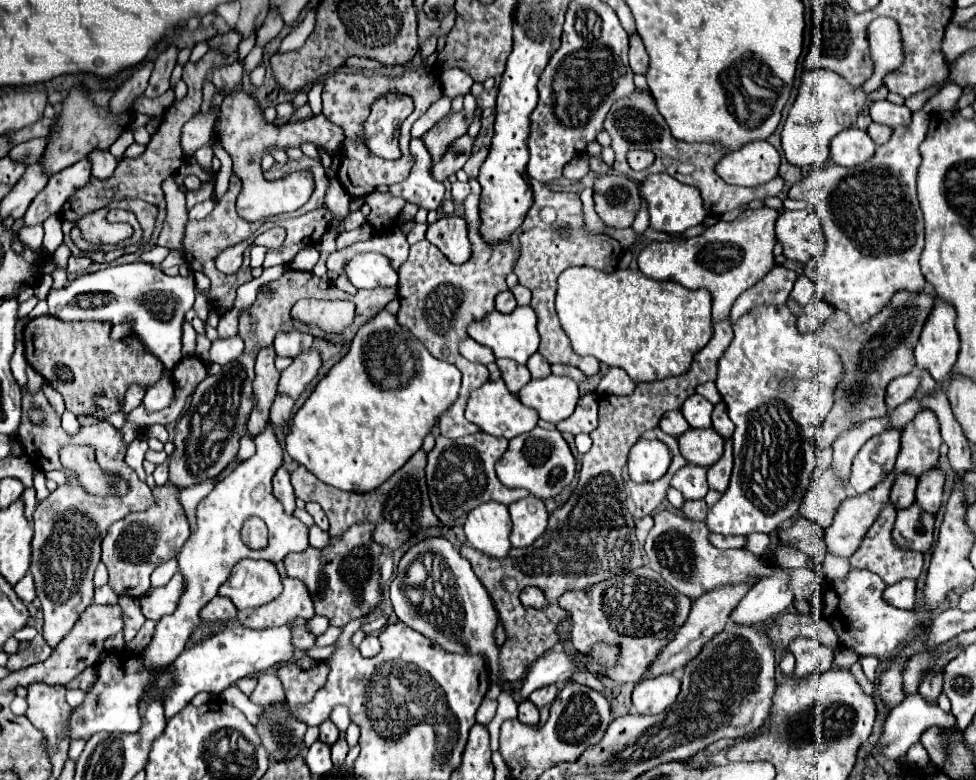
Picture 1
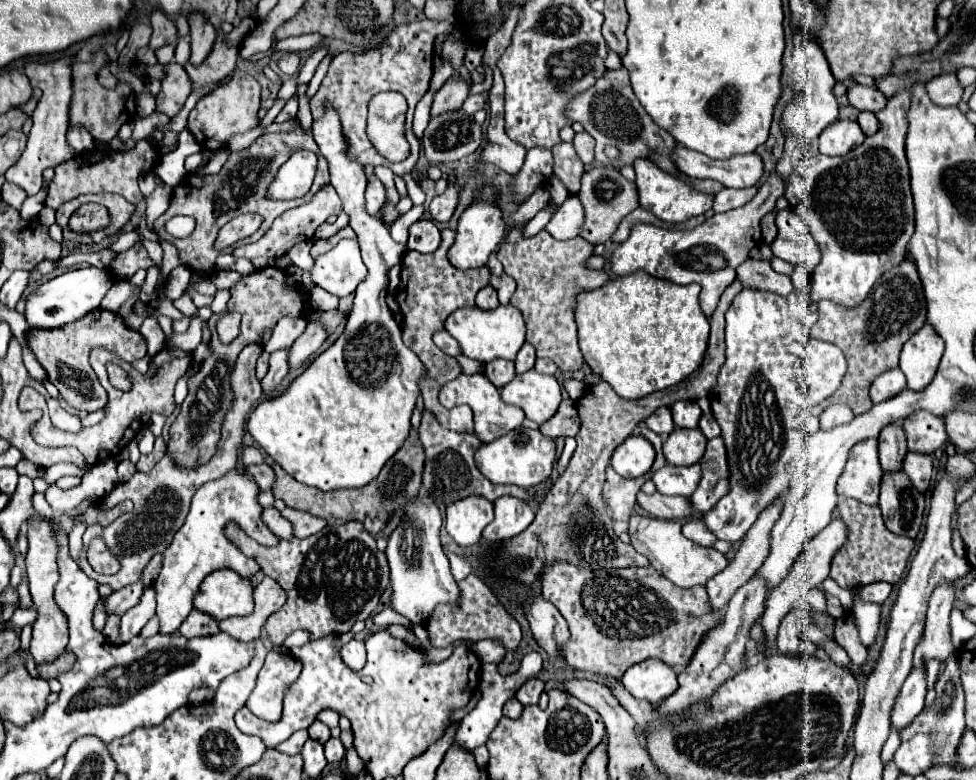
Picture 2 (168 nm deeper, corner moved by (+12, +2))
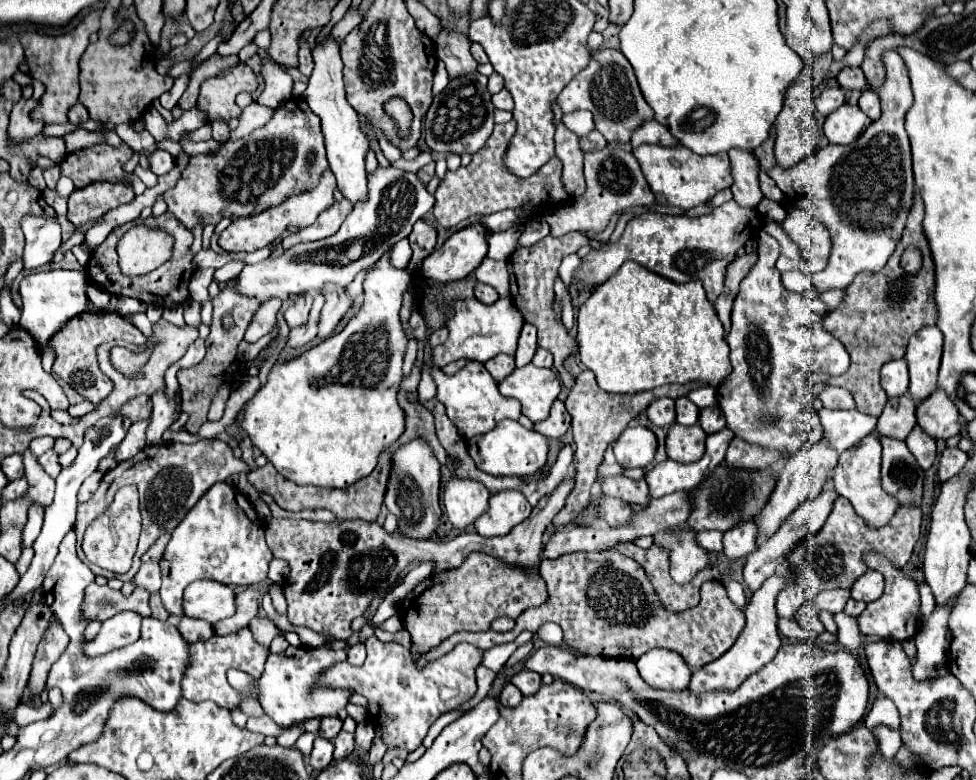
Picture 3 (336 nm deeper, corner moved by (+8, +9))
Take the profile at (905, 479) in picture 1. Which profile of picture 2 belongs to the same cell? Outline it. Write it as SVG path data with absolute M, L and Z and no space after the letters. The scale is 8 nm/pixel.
M888 424L880 432L880 464L884 472L898 472L902 470L902 462L906 456L906 438L904 430L896 424Z

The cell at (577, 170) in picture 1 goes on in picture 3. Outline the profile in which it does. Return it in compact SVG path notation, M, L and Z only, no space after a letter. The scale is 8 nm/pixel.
M514 225L512 229L508 231L500 231L500 233L492 233L488 237L488 257L490 259L508 259L514 249L516 249L516 239L520 237L520 231L522 227L520 225Z

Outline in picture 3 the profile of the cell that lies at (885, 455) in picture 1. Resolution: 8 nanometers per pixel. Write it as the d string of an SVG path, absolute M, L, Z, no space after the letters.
M872 433L872 435L864 437L860 443L856 443L856 447L850 447L844 455L840 455L840 461L832 475L836 493L840 497L846 497L852 503L856 515L862 517L862 521L870 529L884 527L892 519L896 509L900 507L898 501L892 499L890 495L886 495L880 485L880 459L882 459L882 447L878 441L878 433Z

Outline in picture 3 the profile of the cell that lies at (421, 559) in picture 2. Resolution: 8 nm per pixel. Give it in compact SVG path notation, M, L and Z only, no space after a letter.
M412 439L392 453L384 505L398 517L398 531L412 539L428 539L440 525L440 463L424 439Z

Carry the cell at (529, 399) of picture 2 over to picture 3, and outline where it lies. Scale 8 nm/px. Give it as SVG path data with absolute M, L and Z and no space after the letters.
M528 363L520 369L514 369L512 375L498 383L498 389L504 397L518 399L522 403L522 415L526 415L532 423L544 421L552 403L560 395L560 381L556 371L538 369Z

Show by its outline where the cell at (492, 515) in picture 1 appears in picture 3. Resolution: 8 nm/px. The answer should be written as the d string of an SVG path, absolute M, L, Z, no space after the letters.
M450 477L450 481L442 487L442 503L450 523L458 529L466 529L472 525L484 509L488 509L490 493L486 487L472 479Z

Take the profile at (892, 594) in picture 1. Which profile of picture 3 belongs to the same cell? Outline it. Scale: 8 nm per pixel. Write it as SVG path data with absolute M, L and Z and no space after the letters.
M866 571L854 585L852 585L852 599L872 603L884 591L884 577L876 571Z

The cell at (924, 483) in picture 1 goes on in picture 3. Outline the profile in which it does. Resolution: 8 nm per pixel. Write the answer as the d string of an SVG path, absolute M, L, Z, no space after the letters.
M918 425L906 437L906 445L908 445L908 449L912 451L912 455L916 457L918 465L924 471L934 463L934 459L936 459L936 441L928 433L924 433Z

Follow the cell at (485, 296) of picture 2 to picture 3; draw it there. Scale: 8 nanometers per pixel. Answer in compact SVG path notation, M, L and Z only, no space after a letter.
M476 283L476 285L474 285L474 297L476 297L478 301L490 305L490 303L494 303L500 295L496 293L494 287L490 287L490 285L486 285L486 283Z

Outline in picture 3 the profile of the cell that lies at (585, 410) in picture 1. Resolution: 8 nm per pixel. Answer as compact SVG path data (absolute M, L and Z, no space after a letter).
M560 399L554 401L548 419L534 423L534 431L538 431L540 435L544 435L548 439L560 439L568 429L570 429L570 415Z

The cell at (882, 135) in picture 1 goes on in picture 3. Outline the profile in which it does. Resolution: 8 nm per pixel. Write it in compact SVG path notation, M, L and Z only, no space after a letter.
M862 91L858 105L872 121L876 121L880 117L880 99L878 99L876 91Z

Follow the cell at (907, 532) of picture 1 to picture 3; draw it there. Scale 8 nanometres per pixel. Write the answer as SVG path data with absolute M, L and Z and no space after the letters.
M880 435L884 449L882 455L882 487L888 495L896 497L900 505L916 505L922 501L924 471L908 451L906 441Z

